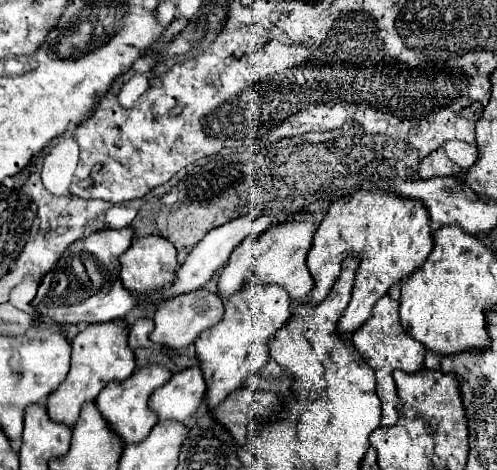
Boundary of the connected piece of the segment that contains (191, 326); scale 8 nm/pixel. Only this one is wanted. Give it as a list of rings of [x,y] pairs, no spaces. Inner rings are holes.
[[[199,288],[197,292],[189,292],[189,294],[181,294],[175,298],[165,300],[165,304],[161,304],[153,316],[155,320],[155,330],[149,334],[149,340],[153,340],[155,344],[161,344],[169,350],[177,350],[181,352],[183,348],[191,346],[197,336],[201,336],[201,332],[205,332],[207,328],[215,326],[223,316],[223,302],[217,294],[207,292],[203,288]]]

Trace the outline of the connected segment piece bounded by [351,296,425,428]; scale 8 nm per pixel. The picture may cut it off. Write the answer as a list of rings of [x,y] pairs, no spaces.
[[[383,296],[375,308],[373,316],[367,320],[367,324],[361,326],[361,330],[353,332],[351,336],[355,350],[359,352],[361,360],[375,372],[377,380],[377,396],[381,400],[381,426],[395,426],[399,418],[399,396],[397,388],[393,382],[393,368],[401,368],[405,372],[419,372],[423,368],[423,358],[425,358],[425,346],[413,338],[409,338],[399,322],[399,302],[391,300],[389,296]]]

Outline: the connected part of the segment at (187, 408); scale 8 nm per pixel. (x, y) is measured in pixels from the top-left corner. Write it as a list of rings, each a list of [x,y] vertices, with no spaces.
[[[193,366],[175,372],[171,380],[151,396],[149,408],[157,414],[157,420],[187,422],[197,414],[203,398],[205,380],[201,376],[201,370]]]

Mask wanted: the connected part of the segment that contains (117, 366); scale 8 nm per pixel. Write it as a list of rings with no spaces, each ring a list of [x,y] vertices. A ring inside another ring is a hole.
[[[121,320],[115,322],[103,322],[103,324],[91,324],[85,330],[81,330],[73,338],[73,350],[71,350],[71,370],[57,388],[47,398],[47,414],[53,422],[67,424],[73,428],[79,420],[81,408],[87,402],[93,402],[97,394],[109,384],[109,382],[123,382],[127,380],[135,370],[135,356],[133,350],[127,344],[127,326]]]

